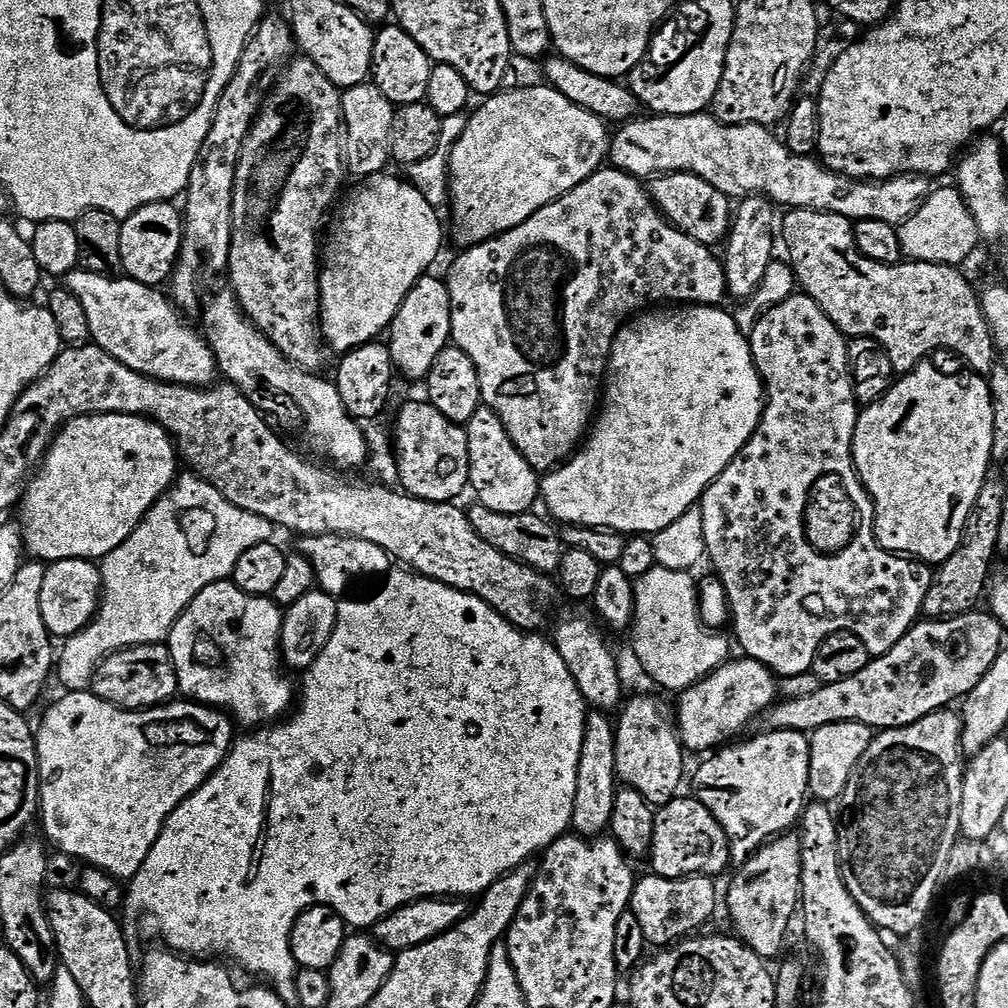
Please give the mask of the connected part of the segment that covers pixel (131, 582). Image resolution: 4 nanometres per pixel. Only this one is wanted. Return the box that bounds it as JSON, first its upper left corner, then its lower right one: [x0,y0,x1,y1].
[58,474,274,692]

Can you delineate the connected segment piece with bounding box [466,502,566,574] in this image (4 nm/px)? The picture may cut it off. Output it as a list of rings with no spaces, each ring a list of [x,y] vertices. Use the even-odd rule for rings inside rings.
[[[479,502],[473,505],[472,509],[470,507],[467,509],[466,515],[470,526],[474,526],[482,542],[490,542],[494,550],[502,550],[502,554],[530,566],[535,572],[559,573],[560,559],[564,557],[566,548],[562,543],[561,533],[555,532],[551,528],[553,525],[543,515],[535,516],[535,511],[532,510],[518,514],[502,514],[498,510],[490,510]]]

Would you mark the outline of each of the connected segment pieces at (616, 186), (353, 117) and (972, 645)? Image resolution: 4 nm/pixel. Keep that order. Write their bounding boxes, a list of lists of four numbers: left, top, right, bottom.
[[446,166,728,474],[342,82,396,178],[767,618,998,734]]

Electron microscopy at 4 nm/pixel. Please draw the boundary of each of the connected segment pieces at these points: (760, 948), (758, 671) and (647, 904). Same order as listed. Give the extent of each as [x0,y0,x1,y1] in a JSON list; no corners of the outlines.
[[728,834,802,961],[674,659,778,754],[630,874,716,942]]

